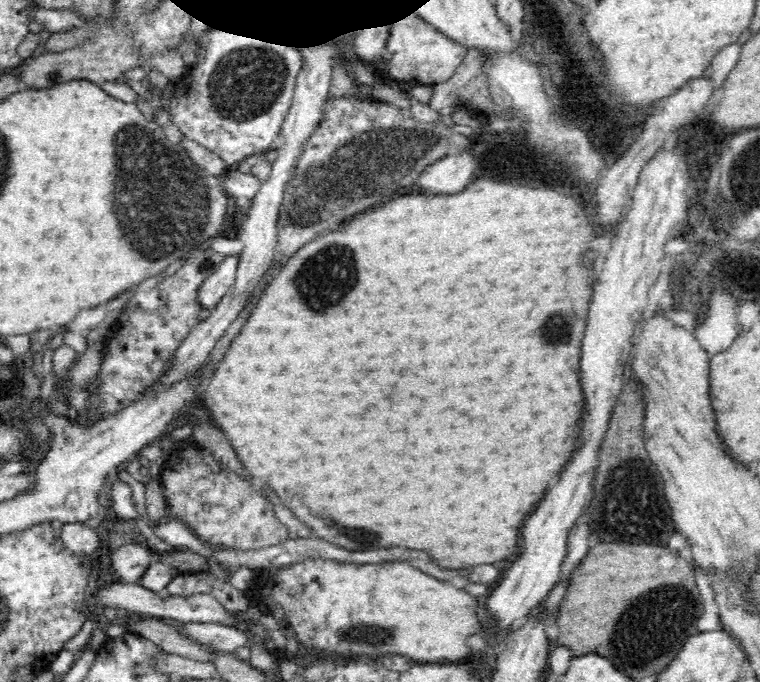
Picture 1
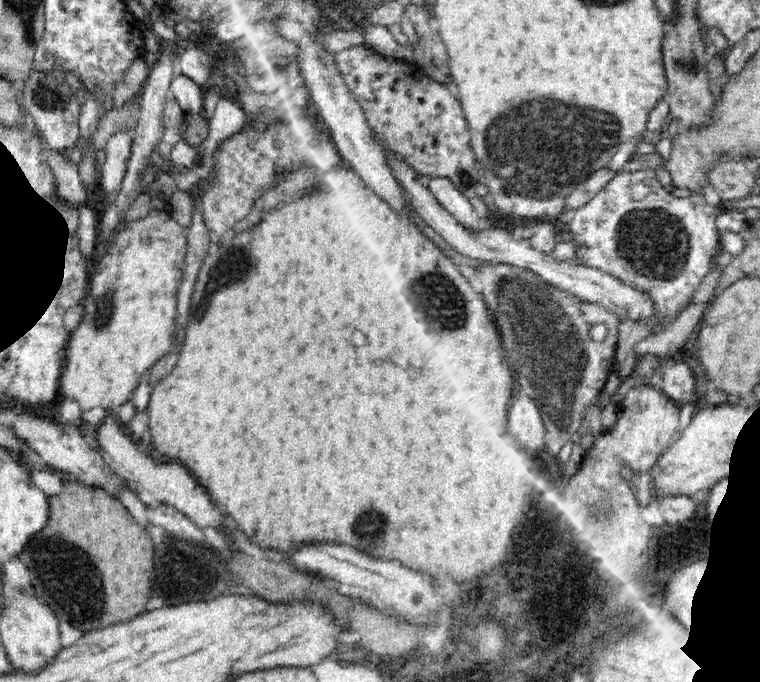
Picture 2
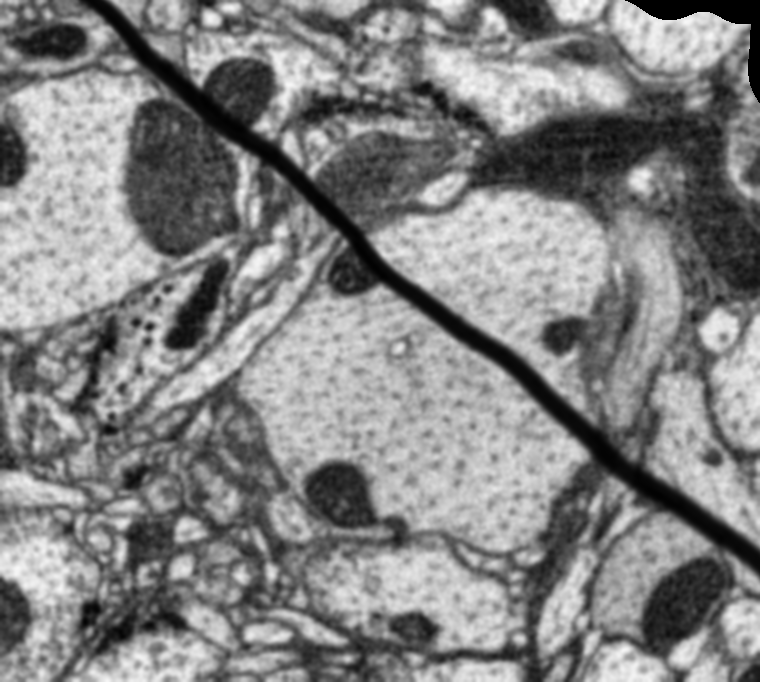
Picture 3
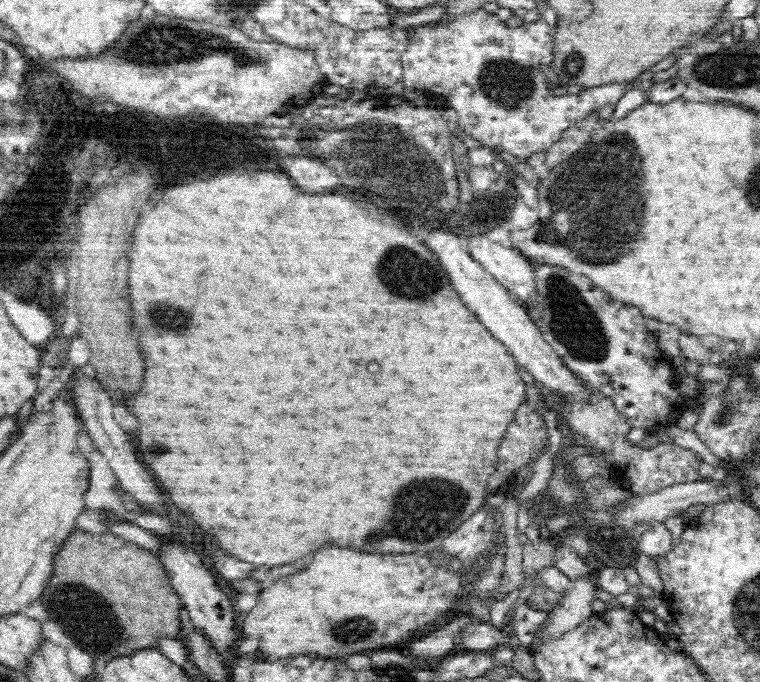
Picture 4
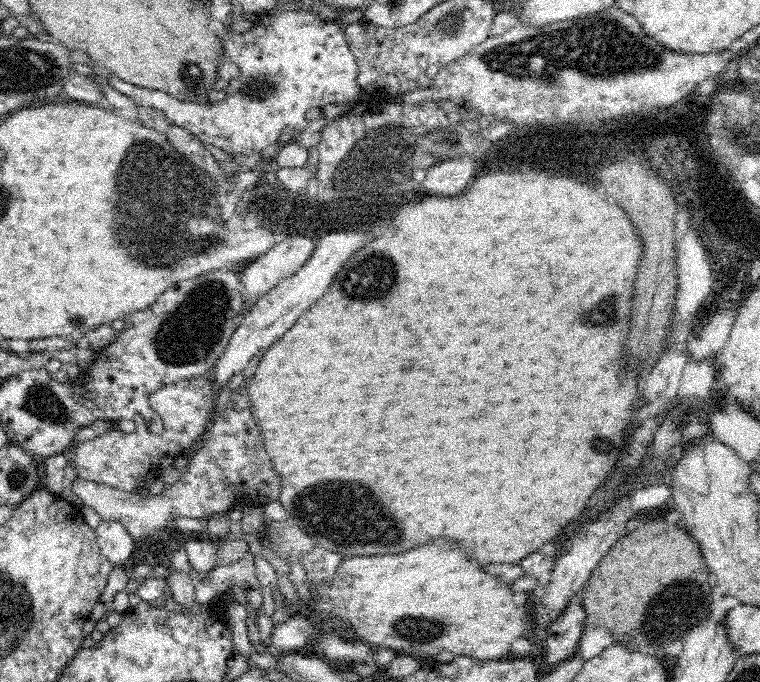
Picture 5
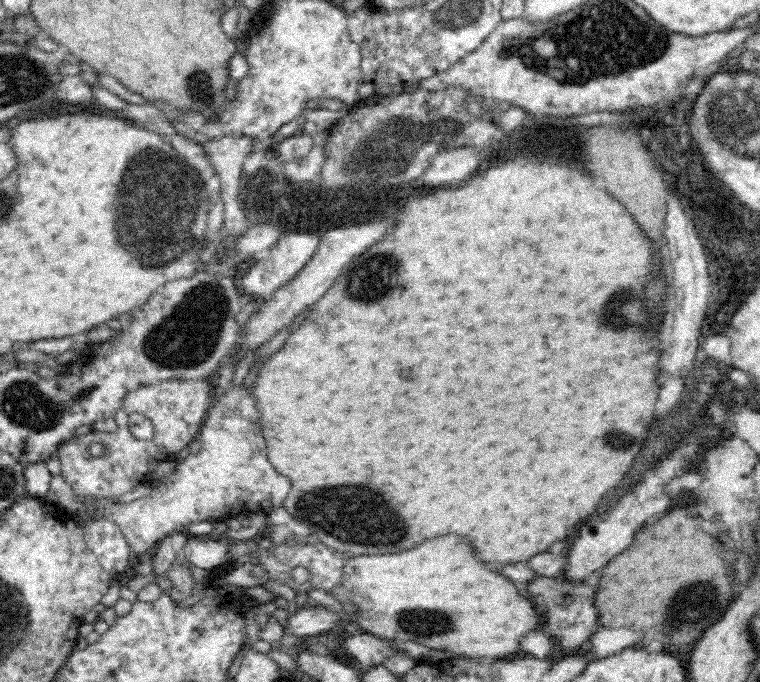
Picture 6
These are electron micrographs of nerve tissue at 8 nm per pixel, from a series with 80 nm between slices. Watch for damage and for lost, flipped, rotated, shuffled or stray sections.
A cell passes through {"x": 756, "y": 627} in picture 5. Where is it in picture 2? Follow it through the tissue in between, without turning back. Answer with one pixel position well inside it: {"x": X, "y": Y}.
{"x": 30, "y": 633}

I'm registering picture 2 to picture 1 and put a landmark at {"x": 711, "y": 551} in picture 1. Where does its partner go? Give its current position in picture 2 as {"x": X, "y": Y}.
{"x": 131, "y": 641}

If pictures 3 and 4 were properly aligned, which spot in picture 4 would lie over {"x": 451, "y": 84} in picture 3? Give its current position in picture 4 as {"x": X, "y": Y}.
{"x": 305, "y": 75}

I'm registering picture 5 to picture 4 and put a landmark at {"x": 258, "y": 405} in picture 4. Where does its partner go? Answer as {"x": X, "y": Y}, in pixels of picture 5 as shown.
{"x": 505, "y": 398}

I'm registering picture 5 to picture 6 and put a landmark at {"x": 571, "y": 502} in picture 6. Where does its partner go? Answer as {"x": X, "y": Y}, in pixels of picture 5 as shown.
{"x": 567, "y": 502}

